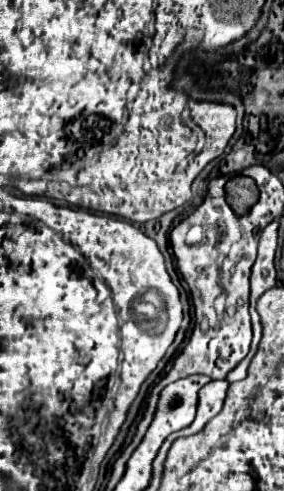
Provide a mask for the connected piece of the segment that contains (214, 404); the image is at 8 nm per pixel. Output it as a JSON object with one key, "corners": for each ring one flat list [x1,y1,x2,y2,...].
{"corners":[[213,380,209,382,207,386,201,388,199,392,199,404,197,404,197,418,193,420,191,426,179,430,179,432,173,432,169,438,171,440,177,440,179,436,191,436,191,434,197,434,199,430,203,430,203,426,221,412,221,406,223,406,223,400,225,400,225,394,227,394,227,382,225,380]]}

